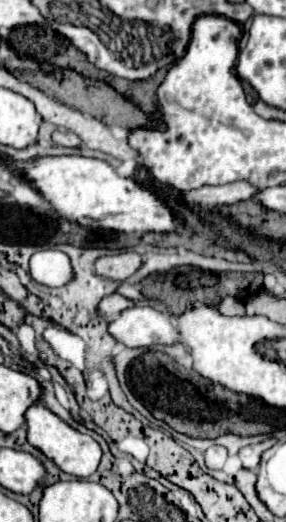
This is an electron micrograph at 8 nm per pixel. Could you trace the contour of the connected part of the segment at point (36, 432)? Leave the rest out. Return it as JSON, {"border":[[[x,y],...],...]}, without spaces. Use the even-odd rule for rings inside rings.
{"border":[[[32,406],[26,412],[26,426],[28,426],[28,440],[32,446],[40,448],[48,458],[52,458],[66,474],[88,478],[98,470],[98,464],[102,460],[102,448],[100,444],[80,430],[66,424],[60,416],[50,412],[46,406]]]}

